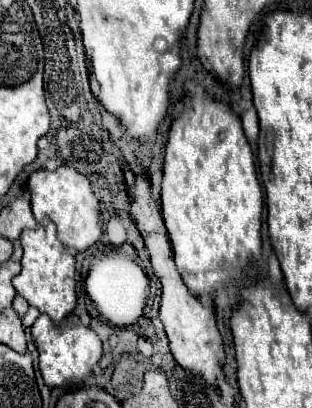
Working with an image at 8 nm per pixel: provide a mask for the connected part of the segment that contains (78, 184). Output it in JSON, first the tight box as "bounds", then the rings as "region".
{"bounds":[27,167,101,253],"region":[[[57,167],[55,171],[35,171],[29,181],[27,181],[27,189],[31,193],[31,207],[33,207],[33,215],[37,219],[39,225],[47,225],[47,223],[55,223],[57,227],[57,237],[59,241],[71,251],[71,253],[79,253],[79,251],[87,251],[91,249],[95,243],[101,241],[101,227],[99,227],[99,201],[91,191],[91,183],[85,175],[77,173],[73,167]]]}

